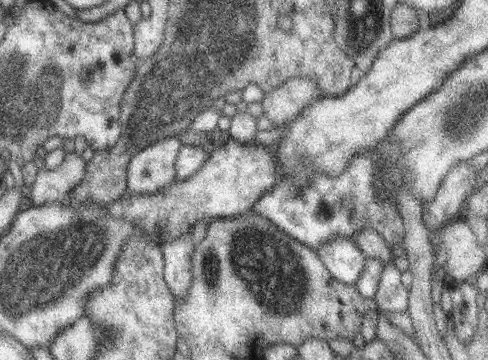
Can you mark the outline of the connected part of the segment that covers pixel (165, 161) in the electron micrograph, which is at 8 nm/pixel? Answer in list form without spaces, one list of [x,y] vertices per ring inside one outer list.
[[[178,137],[154,141],[137,153],[133,153],[127,166],[126,194],[121,200],[139,195],[152,195],[169,187],[175,179],[175,157],[181,142]]]

